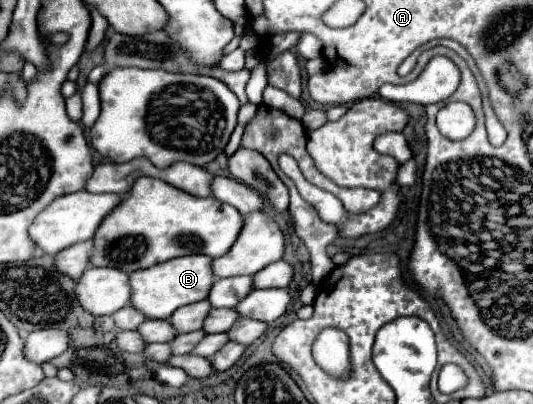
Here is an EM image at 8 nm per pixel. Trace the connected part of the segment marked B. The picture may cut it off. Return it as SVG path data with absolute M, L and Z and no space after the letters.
M188 255L188 257L170 259L166 263L130 273L130 285L132 285L130 303L138 311L142 311L148 319L168 319L178 307L206 299L214 279L216 277L212 273L212 259L208 255Z

